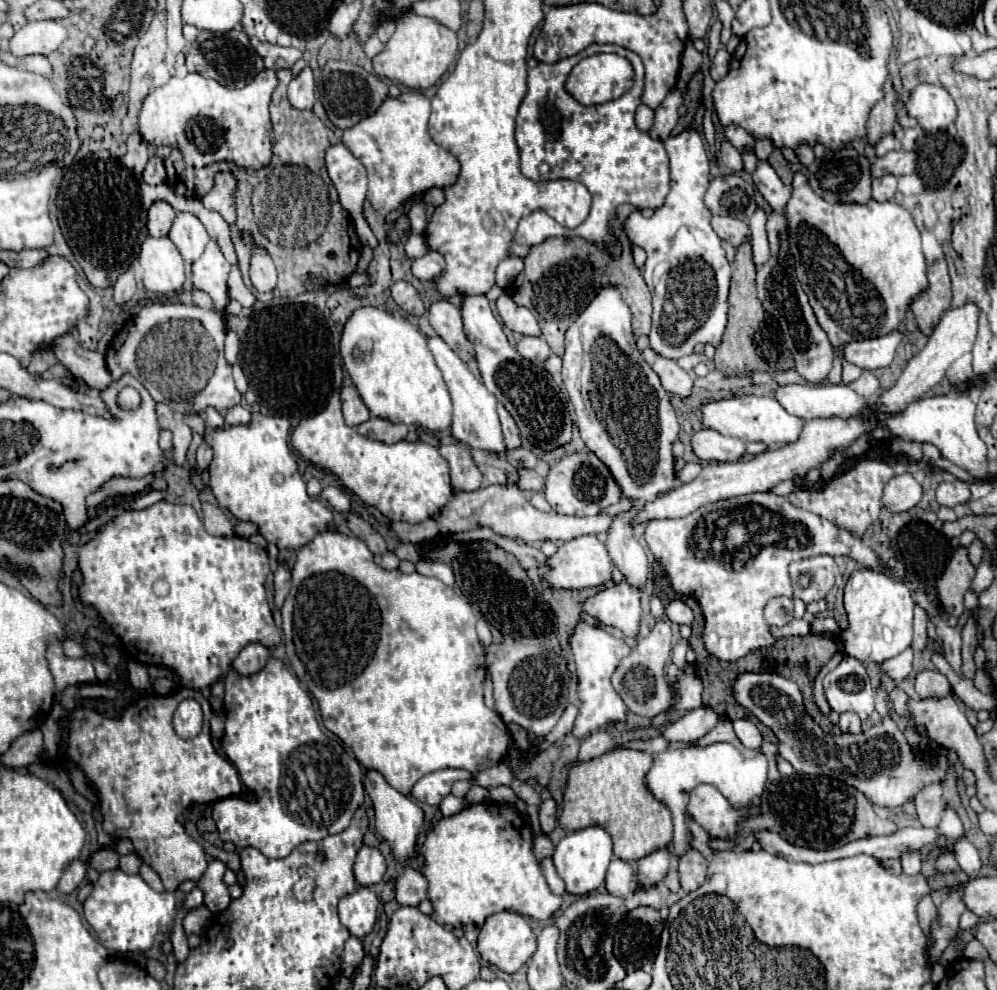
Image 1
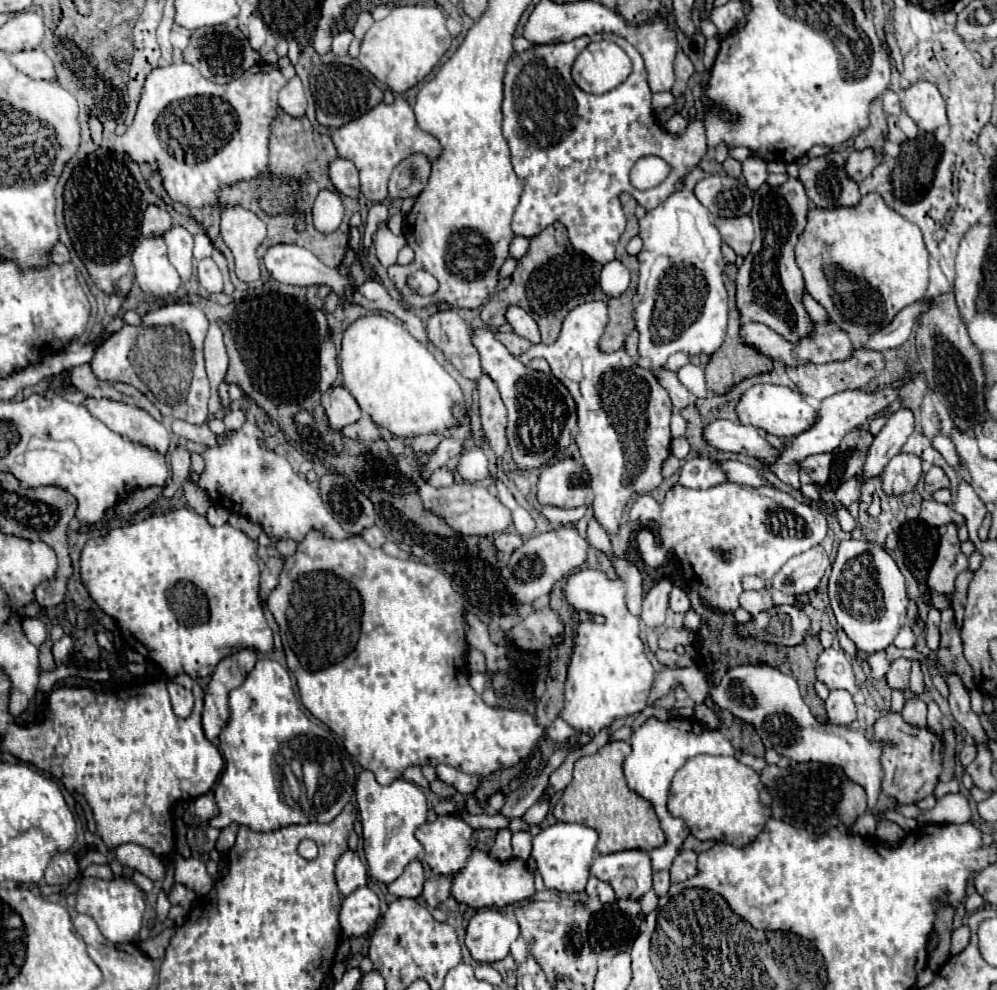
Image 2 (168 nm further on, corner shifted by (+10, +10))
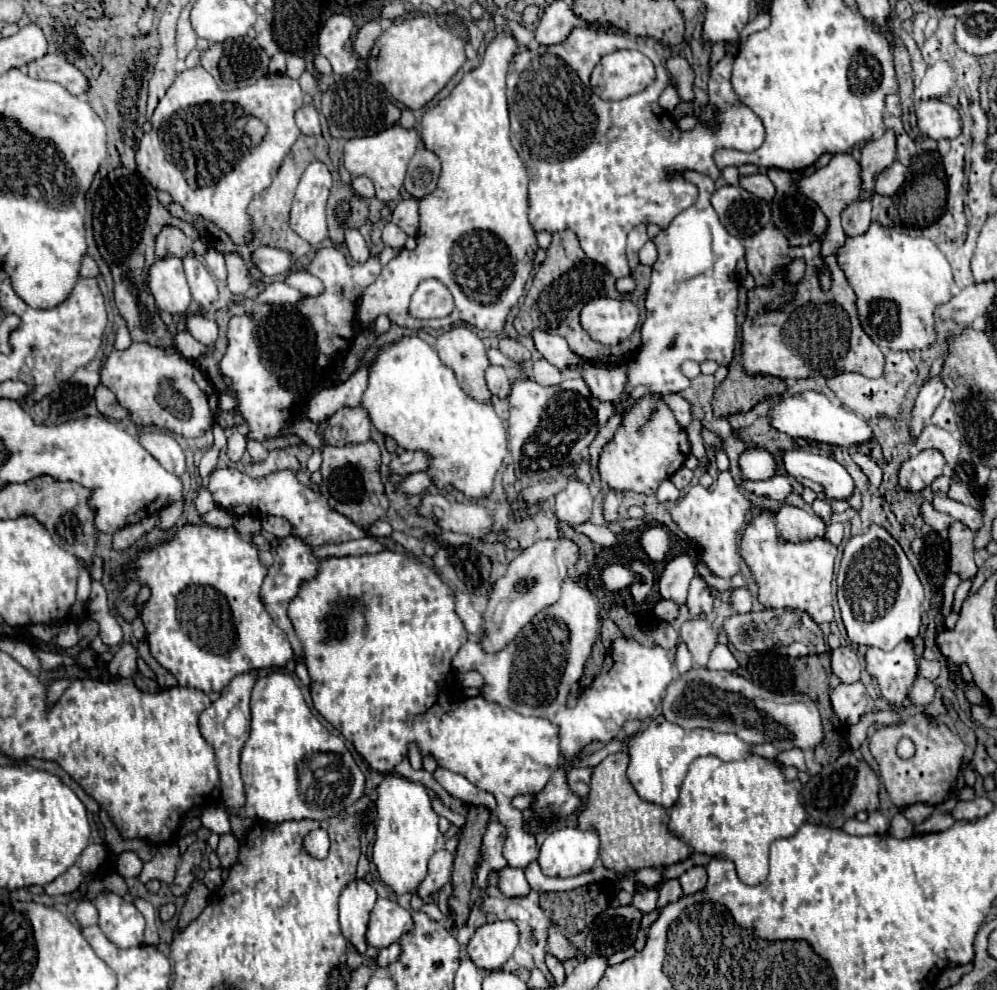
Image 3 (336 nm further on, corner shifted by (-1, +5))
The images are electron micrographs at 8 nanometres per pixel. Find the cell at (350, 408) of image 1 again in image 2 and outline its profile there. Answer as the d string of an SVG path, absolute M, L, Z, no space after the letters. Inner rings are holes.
M333 387L329 393L329 405L327 405L327 417L331 427L343 429L345 425L357 421L361 417L361 409L353 395L345 387Z

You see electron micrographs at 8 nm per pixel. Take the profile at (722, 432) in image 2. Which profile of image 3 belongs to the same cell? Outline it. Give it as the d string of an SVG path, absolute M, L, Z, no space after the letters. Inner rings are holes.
M788 450L782 454L788 476L802 482L814 492L824 492L826 498L848 500L856 486L848 470L834 460L834 456L812 454L802 450Z

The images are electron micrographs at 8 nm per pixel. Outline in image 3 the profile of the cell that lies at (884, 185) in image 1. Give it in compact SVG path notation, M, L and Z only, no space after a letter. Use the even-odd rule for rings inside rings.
M894 162L888 170L884 170L878 180L876 180L876 192L878 194L888 194L894 196L896 190L904 184L906 178L906 166L902 166L900 162Z

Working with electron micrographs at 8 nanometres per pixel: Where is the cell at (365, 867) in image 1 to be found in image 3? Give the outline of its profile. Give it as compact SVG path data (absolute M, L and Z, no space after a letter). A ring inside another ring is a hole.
M352 880L340 896L340 928L348 946L360 954L366 952L368 918L376 902L376 890L364 880Z

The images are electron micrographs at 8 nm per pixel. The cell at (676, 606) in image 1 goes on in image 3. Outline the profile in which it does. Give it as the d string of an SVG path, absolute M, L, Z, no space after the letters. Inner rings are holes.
M694 576L690 582L690 592L688 592L688 608L692 616L702 616L712 610L714 596L702 576Z

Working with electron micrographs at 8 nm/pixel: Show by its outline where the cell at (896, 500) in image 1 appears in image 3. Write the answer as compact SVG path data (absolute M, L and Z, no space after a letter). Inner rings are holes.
M922 450L902 464L900 486L910 492L920 492L924 486L930 486L932 480L944 474L944 466L946 460L940 450Z

